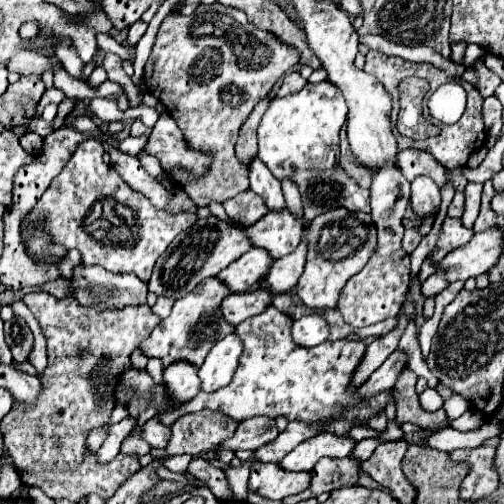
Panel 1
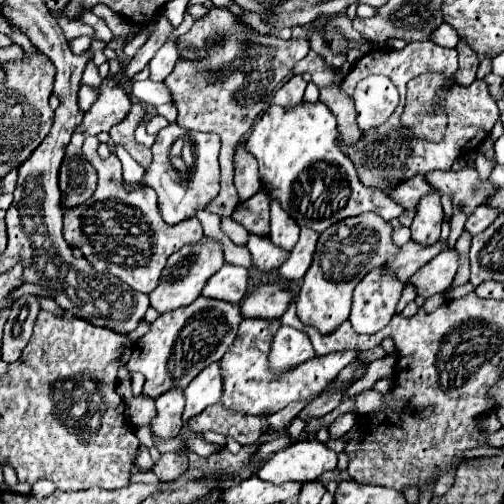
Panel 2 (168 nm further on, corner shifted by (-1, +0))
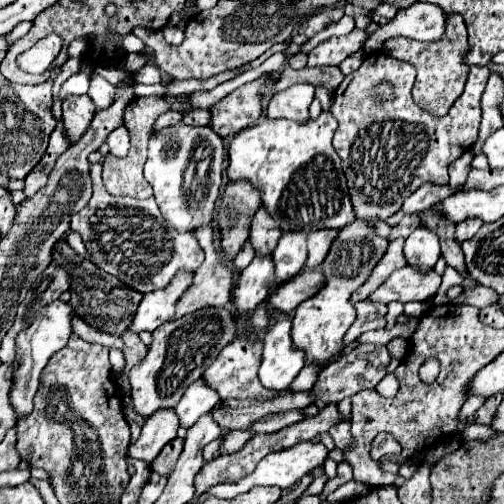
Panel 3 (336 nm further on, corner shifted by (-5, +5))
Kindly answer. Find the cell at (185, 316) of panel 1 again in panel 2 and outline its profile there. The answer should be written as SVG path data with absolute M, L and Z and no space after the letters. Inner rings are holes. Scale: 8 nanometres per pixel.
M199 296L191 306L159 316L151 324L151 330L133 346L133 354L125 366L145 374L143 396L151 400L173 388L183 390L201 370L205 370L205 366L223 358L237 336L241 320L237 304Z

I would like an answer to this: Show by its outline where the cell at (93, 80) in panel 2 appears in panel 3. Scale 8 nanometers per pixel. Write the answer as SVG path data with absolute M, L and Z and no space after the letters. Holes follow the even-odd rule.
M93 75L91 77L91 87L89 87L89 97L93 99L93 103L97 105L97 109L105 109L107 105L111 105L113 101L113 93L115 93L115 87L105 81L101 75Z

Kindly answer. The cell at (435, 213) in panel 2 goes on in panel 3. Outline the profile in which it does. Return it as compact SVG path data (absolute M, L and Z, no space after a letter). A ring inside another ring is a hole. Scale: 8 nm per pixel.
M425 225L415 229L405 241L405 257L409 265L431 269L439 259L439 235Z

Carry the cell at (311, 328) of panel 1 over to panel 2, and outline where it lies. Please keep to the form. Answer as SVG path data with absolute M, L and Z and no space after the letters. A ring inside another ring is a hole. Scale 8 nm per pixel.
M281 326L271 342L269 350L269 368L277 374L291 370L315 356L315 350L309 342L309 336L297 328Z

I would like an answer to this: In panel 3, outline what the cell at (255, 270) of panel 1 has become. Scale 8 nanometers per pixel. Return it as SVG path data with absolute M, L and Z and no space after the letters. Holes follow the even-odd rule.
M199 227L199 243L205 249L205 261L195 273L195 281L183 293L179 305L177 305L177 317L183 317L195 309L203 307L225 307L233 299L233 269L229 263L225 263L217 253L211 243L211 227Z

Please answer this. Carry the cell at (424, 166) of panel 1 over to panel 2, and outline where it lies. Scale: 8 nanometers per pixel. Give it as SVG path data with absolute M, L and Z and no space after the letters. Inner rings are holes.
M473 166L463 168L459 172L435 170L429 172L425 178L431 186L435 186L435 190L453 196L453 216L449 220L451 232L447 238L449 248L453 250L457 238L463 234L463 226L469 214L495 192L497 184L493 184L489 178L481 180Z

